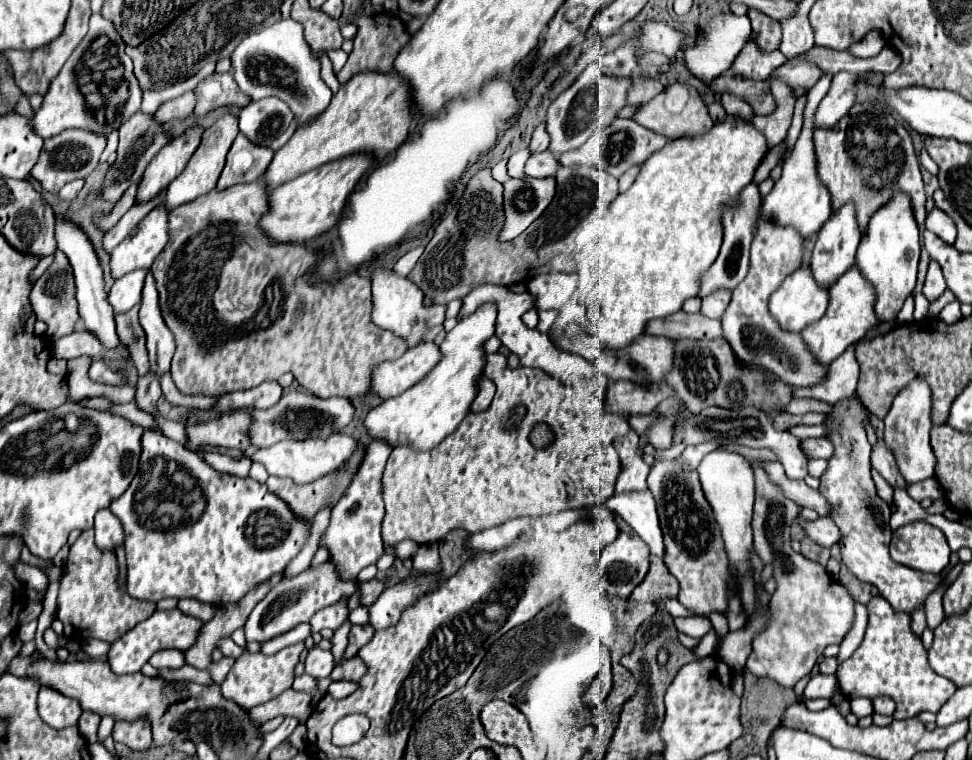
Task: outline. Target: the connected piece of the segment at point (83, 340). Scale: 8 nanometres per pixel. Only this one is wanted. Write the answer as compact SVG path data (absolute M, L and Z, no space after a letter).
M75 330L73 334L51 342L51 356L61 358L61 360L73 360L73 358L79 358L83 354L97 358L97 360L105 360L105 358L115 360L121 356L127 356L125 352L127 350L123 346L119 346L117 350L105 350L99 344L99 340L87 330Z

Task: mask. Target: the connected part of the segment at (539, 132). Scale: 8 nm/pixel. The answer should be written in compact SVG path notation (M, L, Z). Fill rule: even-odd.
M545 124L537 126L533 138L531 138L531 144L529 144L529 152L531 154L537 154L537 152L545 152L549 146L549 136L545 132Z

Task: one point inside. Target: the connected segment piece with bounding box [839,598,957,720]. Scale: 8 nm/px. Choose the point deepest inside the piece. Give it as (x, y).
(891, 660)

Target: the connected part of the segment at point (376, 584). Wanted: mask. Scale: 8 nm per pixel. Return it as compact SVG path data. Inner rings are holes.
M377 578L359 584L359 592L361 592L359 594L359 604L361 606L371 606L381 596L383 590L385 590L385 584L381 580L377 580Z

